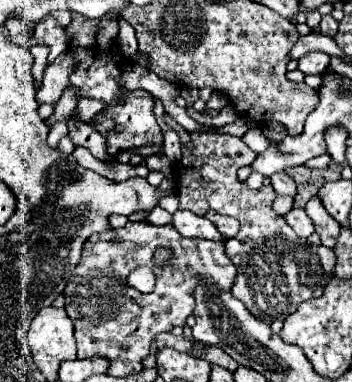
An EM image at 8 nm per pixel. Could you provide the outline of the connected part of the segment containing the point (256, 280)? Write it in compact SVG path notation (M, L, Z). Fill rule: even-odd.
M202 127L198 133L190 133L190 137L192 149L182 145L182 157L172 165L176 185L180 185L176 195L180 199L180 209L188 209L198 216L214 209L240 221L238 235L226 241L226 253L238 269L232 295L248 305L248 311L264 323L286 319L300 303L320 297L334 277L336 255L324 245L310 245L306 239L296 237L284 217L272 209L276 199L272 187L254 191L236 179L238 169L250 165L258 153L254 153L240 137L214 133L212 127Z

